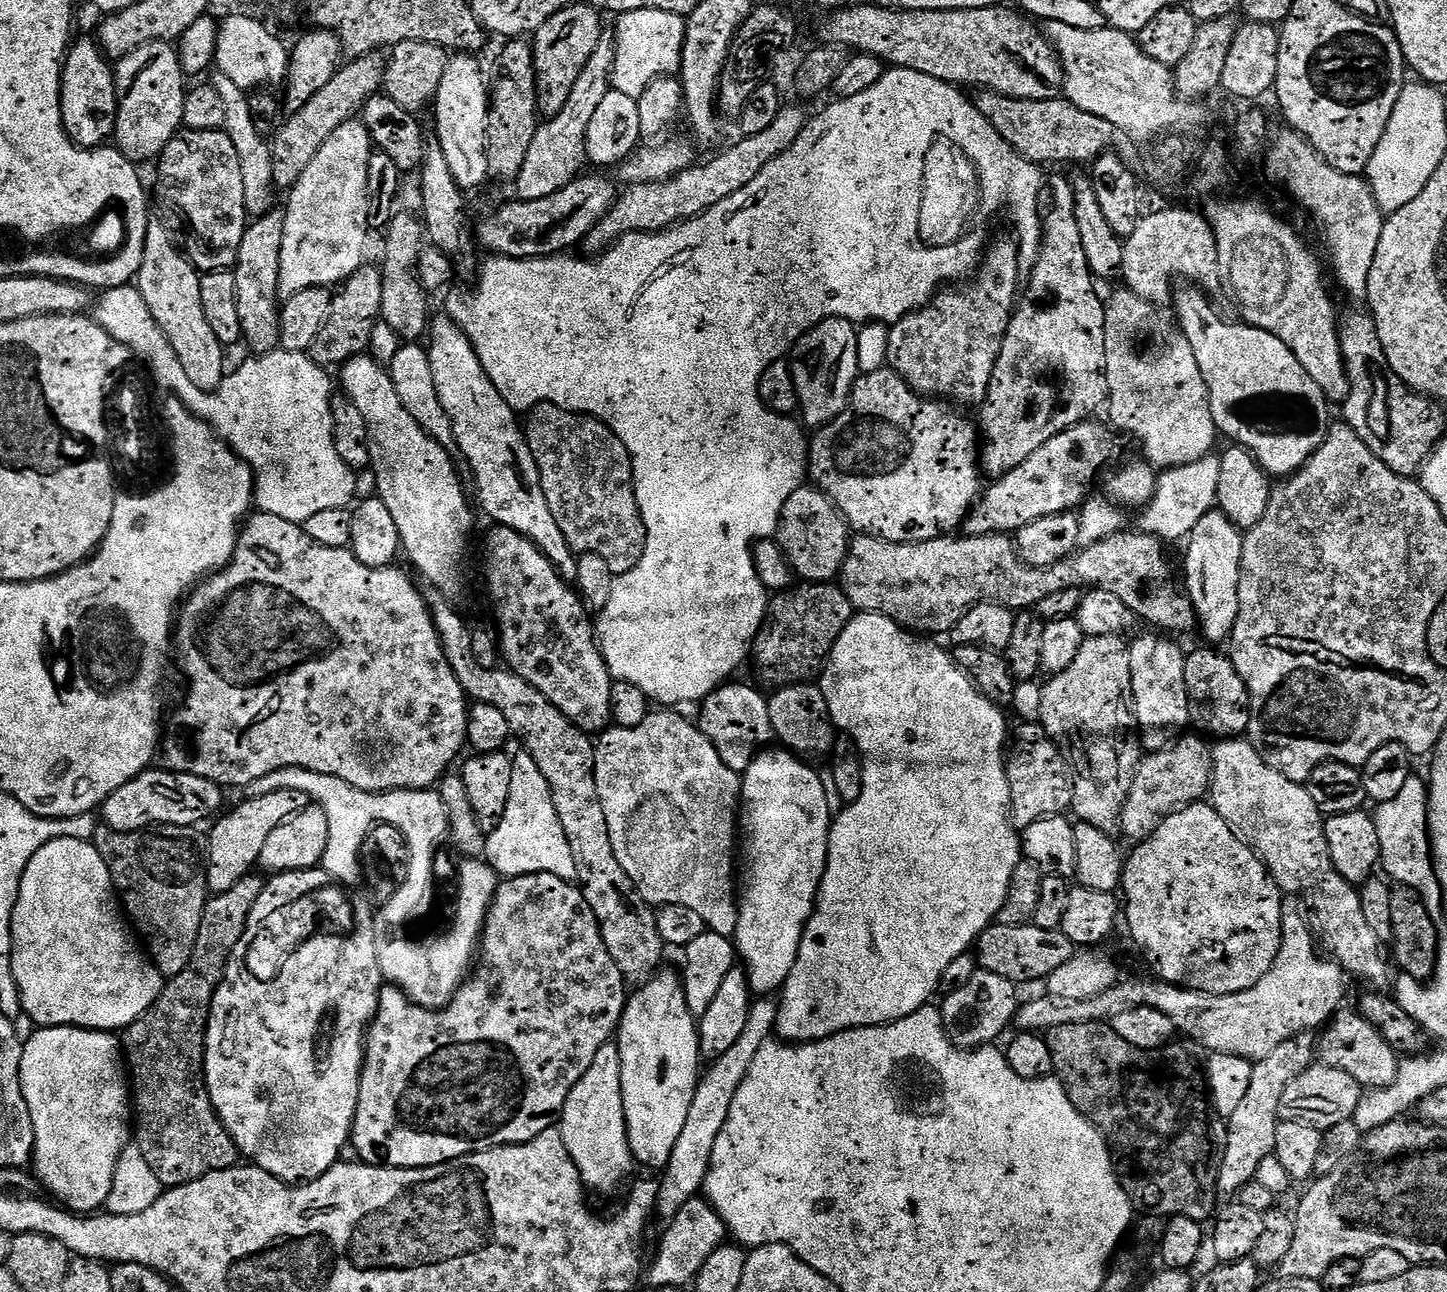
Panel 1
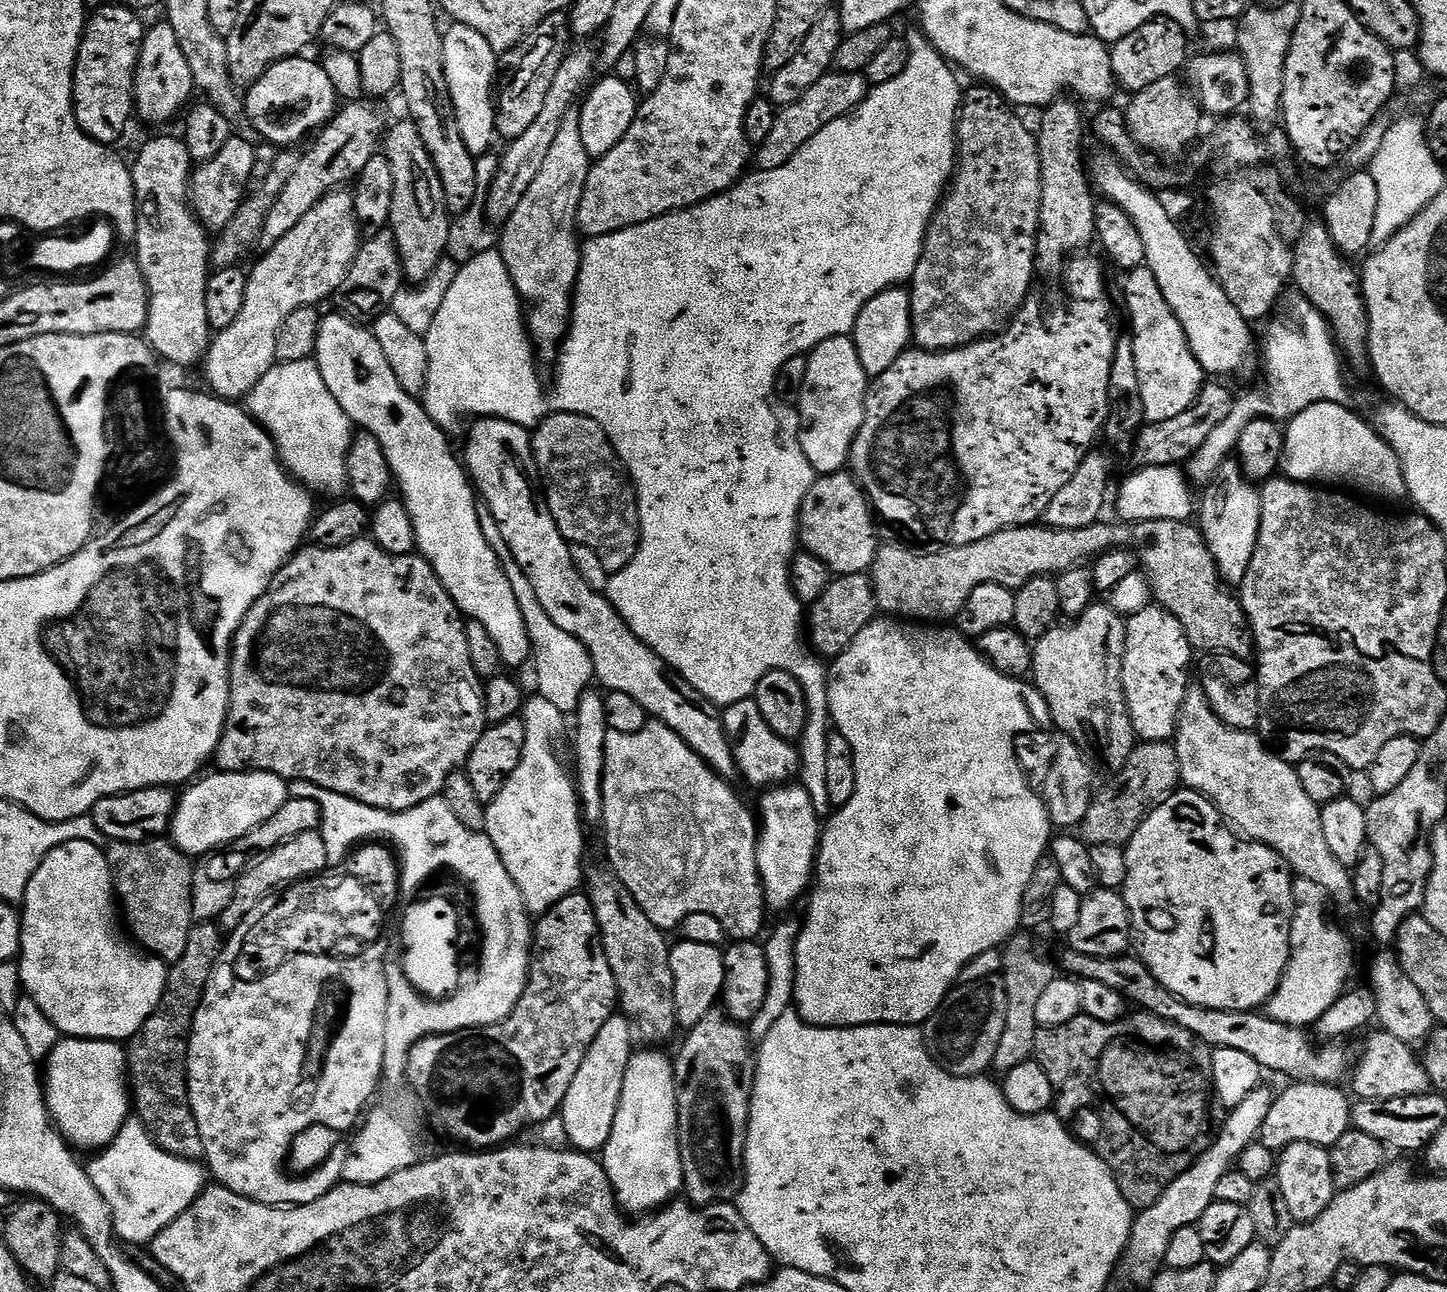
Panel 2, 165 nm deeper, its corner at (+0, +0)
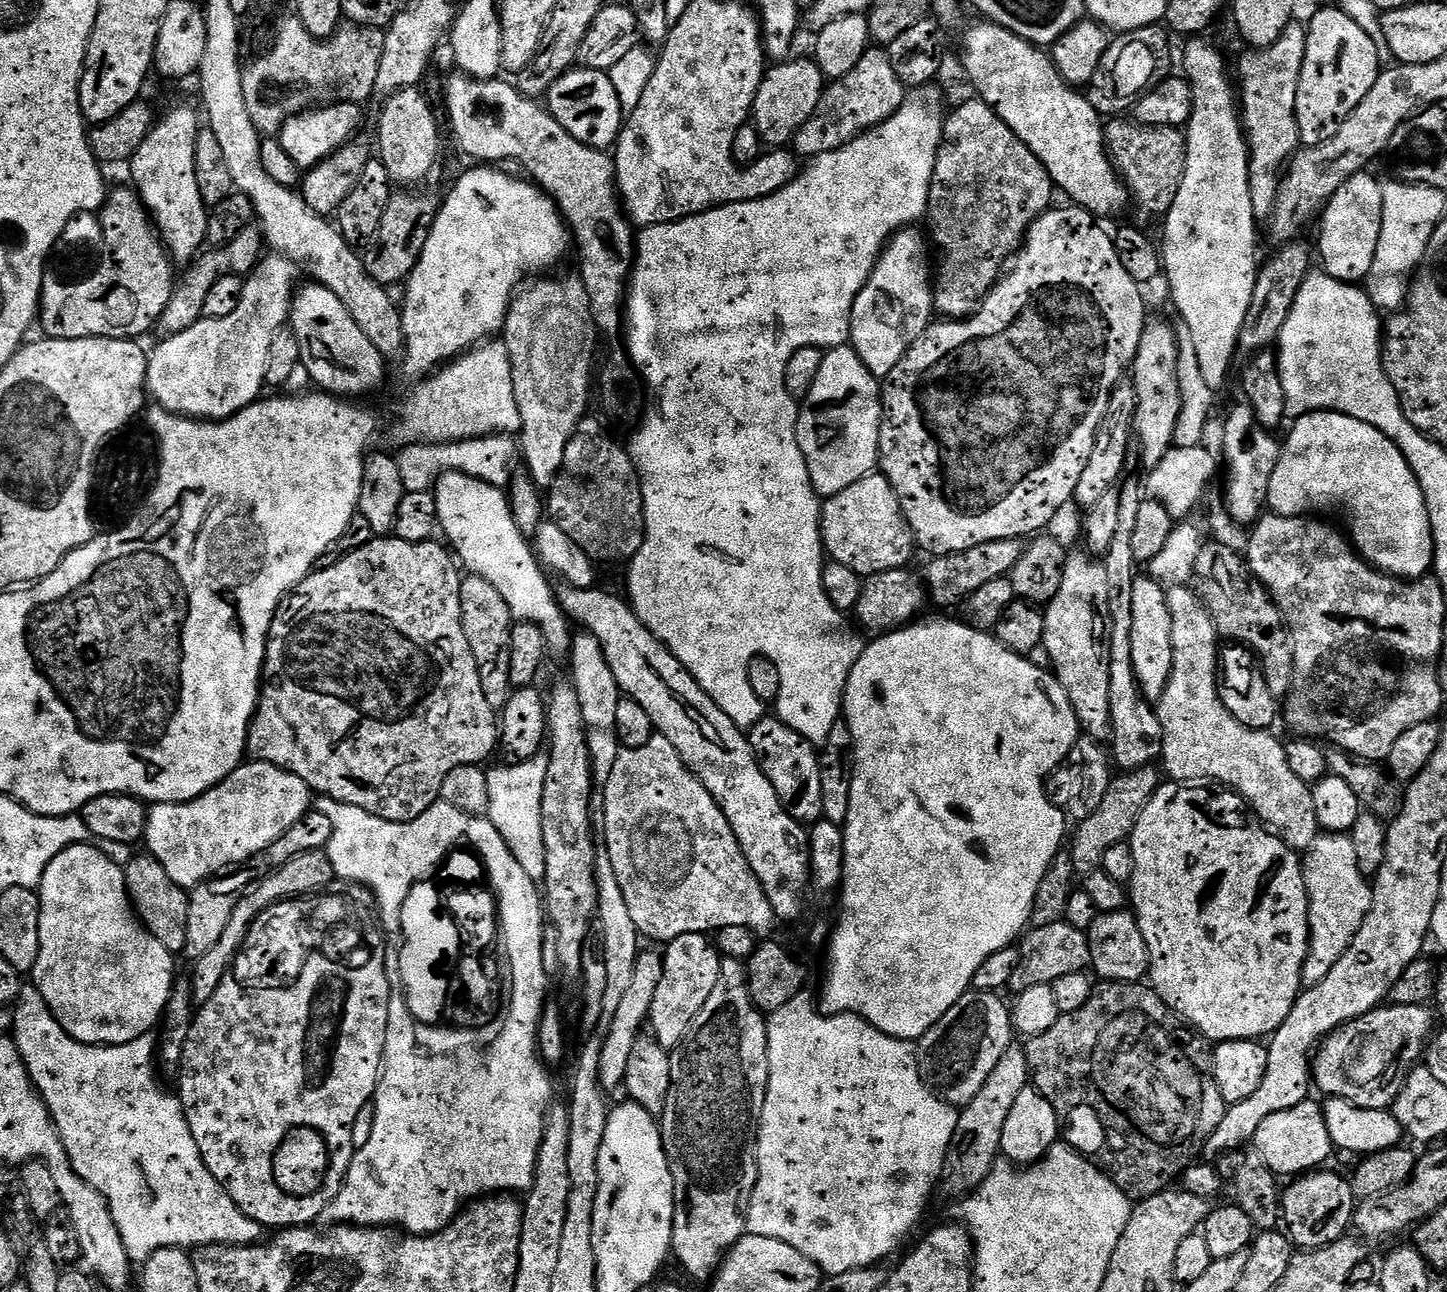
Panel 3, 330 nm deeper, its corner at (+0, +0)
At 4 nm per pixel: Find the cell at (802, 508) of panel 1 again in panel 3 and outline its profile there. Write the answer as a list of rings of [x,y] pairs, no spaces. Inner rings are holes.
[[[883,474],[862,478],[854,482],[854,486],[846,486],[846,490],[827,497],[820,510],[820,537],[824,540],[825,553],[835,563],[850,566],[850,570],[854,570],[862,578],[877,576],[879,572],[889,572],[895,568],[908,568],[912,555],[918,552],[911,526],[907,524],[902,506],[899,505],[899,496]]]

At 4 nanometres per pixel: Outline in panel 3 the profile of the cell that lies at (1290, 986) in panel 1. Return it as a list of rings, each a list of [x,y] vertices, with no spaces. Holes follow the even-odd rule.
[[[1348,834],[1317,835],[1303,857],[1304,881],[1308,891],[1308,957],[1304,963],[1305,985],[1322,982],[1330,970],[1346,954],[1352,939],[1362,930],[1372,905],[1372,885],[1365,869],[1358,864],[1354,842]]]

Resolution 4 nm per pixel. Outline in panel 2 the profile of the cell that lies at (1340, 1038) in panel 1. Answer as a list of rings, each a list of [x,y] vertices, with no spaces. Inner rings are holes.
[[[1383,1030],[1369,1038],[1361,1050],[1350,1072],[1352,1080],[1351,1095],[1360,1100],[1393,1100],[1406,1096],[1422,1096],[1429,1091],[1428,1075],[1424,1069],[1421,1057],[1416,1056],[1413,1049],[1406,1042],[1394,1038],[1394,1034]]]

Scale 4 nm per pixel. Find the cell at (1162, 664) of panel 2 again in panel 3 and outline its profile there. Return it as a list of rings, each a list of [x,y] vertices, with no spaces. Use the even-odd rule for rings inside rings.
[[[1148,574],[1137,575],[1134,582],[1134,626],[1130,630],[1130,654],[1134,658],[1134,674],[1145,698],[1159,702],[1172,677],[1174,646],[1168,593],[1163,584]]]

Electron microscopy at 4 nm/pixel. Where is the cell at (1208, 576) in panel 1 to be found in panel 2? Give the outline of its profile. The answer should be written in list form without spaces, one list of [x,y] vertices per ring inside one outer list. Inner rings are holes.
[[[1225,462],[1216,472],[1214,479],[1204,489],[1204,501],[1199,501],[1198,528],[1203,533],[1204,543],[1225,585],[1239,586],[1250,566],[1250,558],[1256,549],[1260,529],[1261,493],[1252,488],[1245,478],[1239,463]]]

